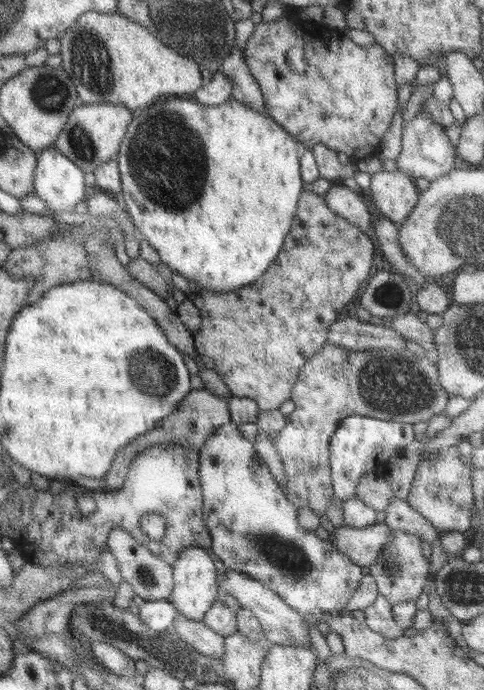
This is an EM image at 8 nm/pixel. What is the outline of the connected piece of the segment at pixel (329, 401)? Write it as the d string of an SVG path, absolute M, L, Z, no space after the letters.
M328 342L311 356L298 375L299 382L295 384L291 398L295 411L286 416L285 427L273 434L272 442L284 464L284 495L296 508L310 508L320 516L328 516L328 512L332 512L332 504L336 504L335 482L331 480L331 442L332 435L344 419L348 416L372 416L380 420L416 424L448 412L448 404L452 404L452 395L442 385L435 358L431 358L429 353L418 357L407 347L349 351Z

